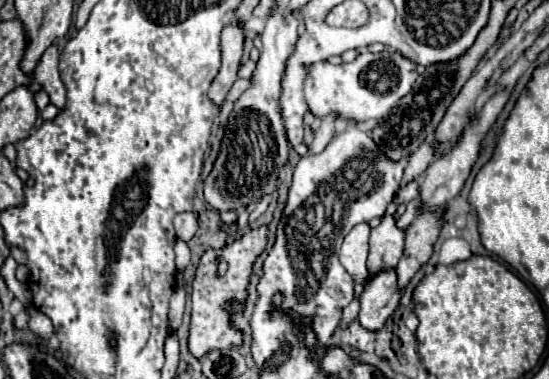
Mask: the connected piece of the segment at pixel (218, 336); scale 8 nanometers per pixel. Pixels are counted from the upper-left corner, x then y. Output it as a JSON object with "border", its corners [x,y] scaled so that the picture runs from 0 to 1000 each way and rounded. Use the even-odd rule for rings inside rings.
{"border":[[[472,596],[443,617],[435,633],[406,649],[406,654],[381,654],[359,702],[355,739],[352,739],[352,818],[348,818],[348,865],[344,865],[344,929],[362,950],[370,934],[395,923],[395,918],[432,918],[443,908],[443,876],[424,865],[421,855],[421,818],[417,802],[446,802],[450,797],[450,755],[457,744],[461,697],[475,675],[486,649],[490,602]],[[403,691],[413,691],[417,707],[406,728],[395,723]]]}

